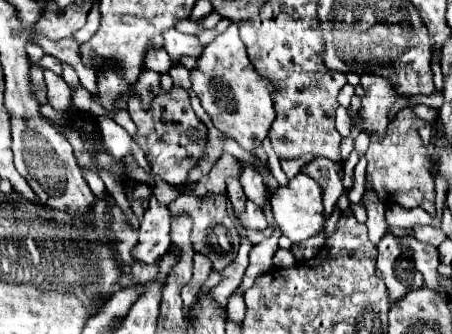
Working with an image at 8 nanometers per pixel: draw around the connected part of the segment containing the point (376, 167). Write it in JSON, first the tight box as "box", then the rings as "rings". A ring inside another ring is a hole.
{"box":[367,109,435,215],"rings":[[[411,109],[397,113],[395,121],[383,139],[373,137],[367,149],[367,189],[375,189],[379,199],[401,205],[405,209],[423,207],[427,213],[435,215],[435,181],[429,173],[429,163],[425,157],[427,143],[431,143],[433,125],[419,119]]]}

